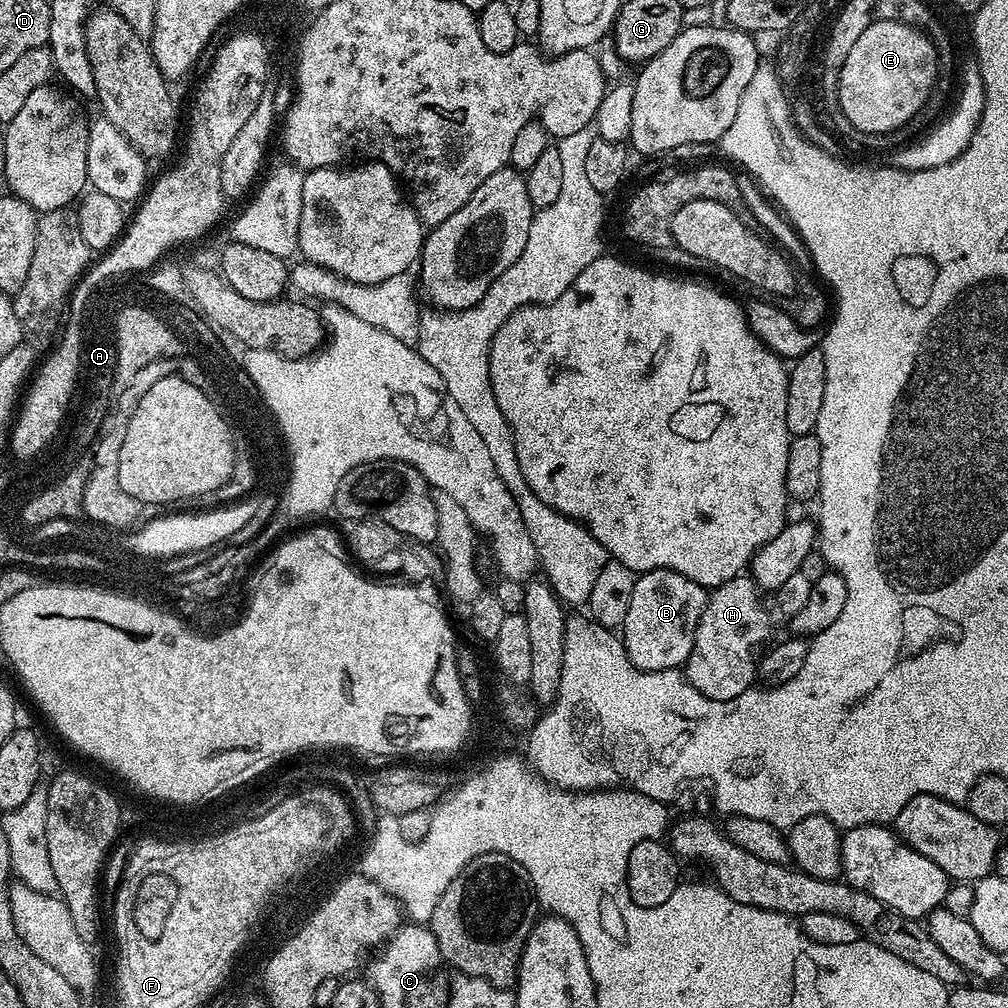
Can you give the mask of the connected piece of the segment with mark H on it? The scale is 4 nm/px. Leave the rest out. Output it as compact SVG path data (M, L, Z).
M748 574L730 578L730 582L711 589L694 634L690 658L682 665L684 679L694 690L706 694L706 698L733 700L757 683L758 654L763 653L773 639L772 616L764 609L760 596L761 589Z

